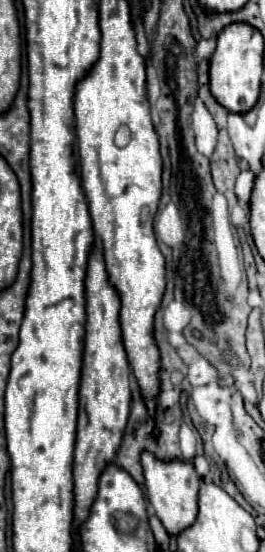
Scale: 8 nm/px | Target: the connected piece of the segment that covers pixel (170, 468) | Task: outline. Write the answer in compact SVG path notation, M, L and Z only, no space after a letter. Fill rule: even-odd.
M143 452L141 464L143 464L143 472L145 472L145 496L147 496L149 504L153 506L157 518L165 526L165 530L169 534L177 536L179 532L189 528L197 518L197 512L199 512L197 494L199 494L201 478L197 476L195 468L187 460L161 462L161 460L155 460L153 454Z

